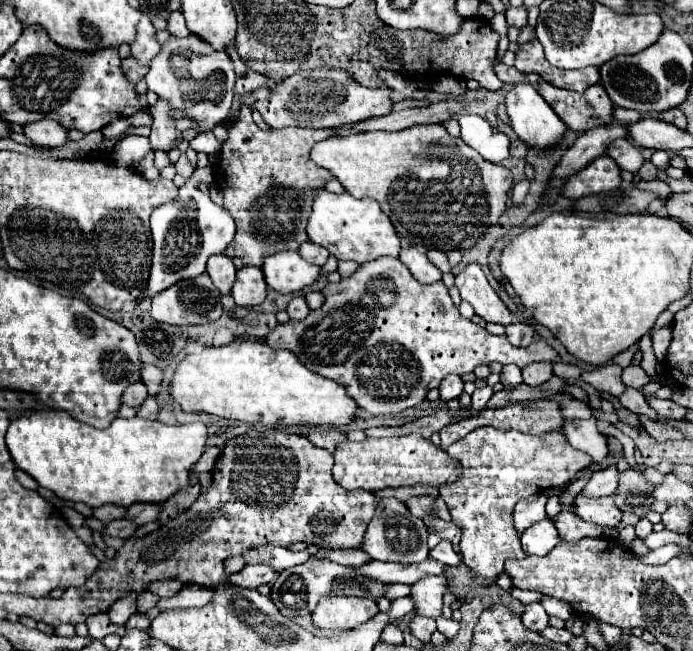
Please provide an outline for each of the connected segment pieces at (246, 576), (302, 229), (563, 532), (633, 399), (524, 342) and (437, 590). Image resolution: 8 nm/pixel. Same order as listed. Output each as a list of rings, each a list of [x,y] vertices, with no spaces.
[[[246,564],[240,572],[228,578],[230,584],[240,588],[258,588],[260,584],[268,584],[276,578],[276,572],[266,564]]]
[[[444,100],[436,104],[428,104],[424,108],[390,112],[386,116],[368,118],[364,122],[352,124],[352,128],[344,132],[336,130],[308,130],[308,128],[282,128],[282,130],[260,130],[252,120],[252,108],[242,106],[236,122],[228,130],[228,140],[222,144],[220,164],[214,184],[222,190],[224,208],[232,214],[236,222],[236,236],[232,244],[226,248],[230,258],[238,256],[244,266],[262,266],[264,258],[270,254],[278,254],[284,250],[298,250],[302,242],[308,242],[306,222],[312,212],[314,196],[312,192],[324,188],[324,184],[332,178],[328,170],[318,168],[310,160],[310,150],[316,142],[326,140],[330,136],[346,136],[356,132],[370,130],[404,130],[418,124],[434,124],[444,122],[452,114],[460,110],[458,100]]]
[[[560,512],[554,518],[554,526],[560,532],[560,538],[564,538],[570,544],[580,542],[582,538],[600,538],[604,532],[610,536],[614,534],[610,528],[600,528],[596,524],[588,524],[582,518],[578,518],[576,514],[568,514],[568,512]]]
[[[628,388],[618,400],[626,410],[630,410],[634,414],[644,414],[648,420],[656,420],[656,412],[648,406],[648,402],[646,402],[646,398],[644,398],[644,394],[640,390]]]
[[[516,322],[512,326],[506,326],[506,336],[512,346],[530,346],[530,342],[534,338],[534,330],[528,324]]]
[[[428,576],[422,582],[412,584],[412,600],[416,602],[416,614],[438,618],[442,614],[442,594],[446,590],[446,576]]]

